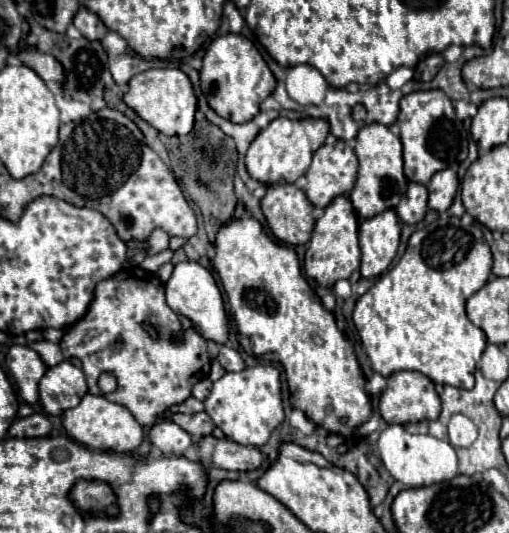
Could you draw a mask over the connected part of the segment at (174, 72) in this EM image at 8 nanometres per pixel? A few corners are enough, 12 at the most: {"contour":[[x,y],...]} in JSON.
{"contour":[[147,69],[123,97],[159,133],[187,135],[197,95],[181,69]]}

